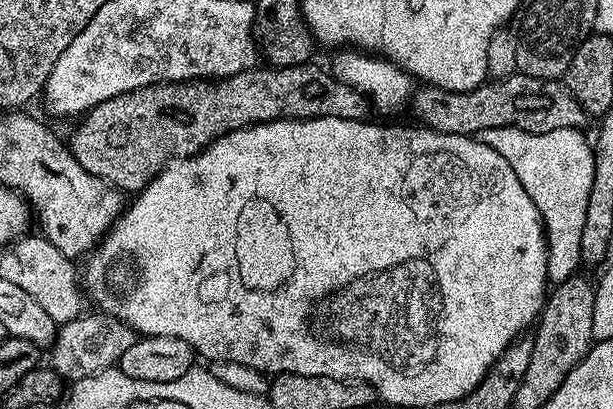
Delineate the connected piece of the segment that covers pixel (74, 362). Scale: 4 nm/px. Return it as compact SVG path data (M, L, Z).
M94 314L91 317L80 315L56 330L56 340L51 345L51 368L66 382L87 379L87 375L114 368L120 362L123 351L127 351L135 339L133 330L116 317Z

